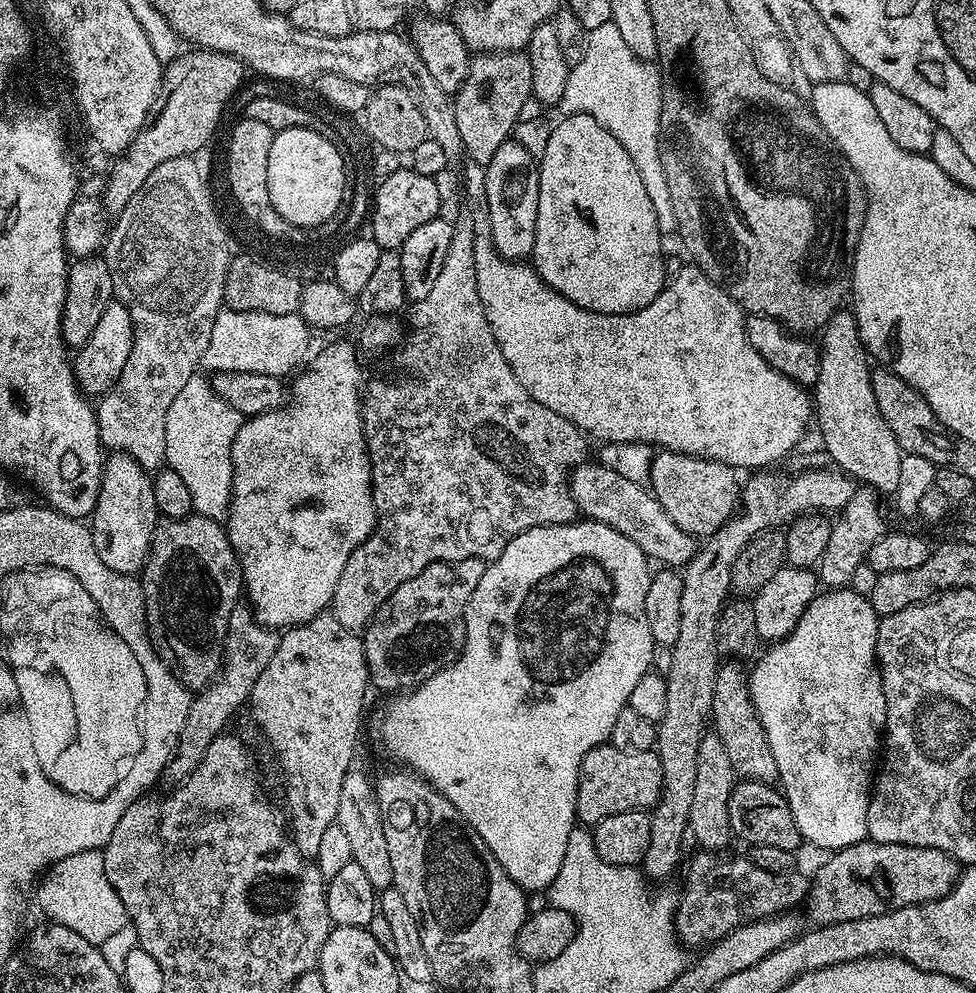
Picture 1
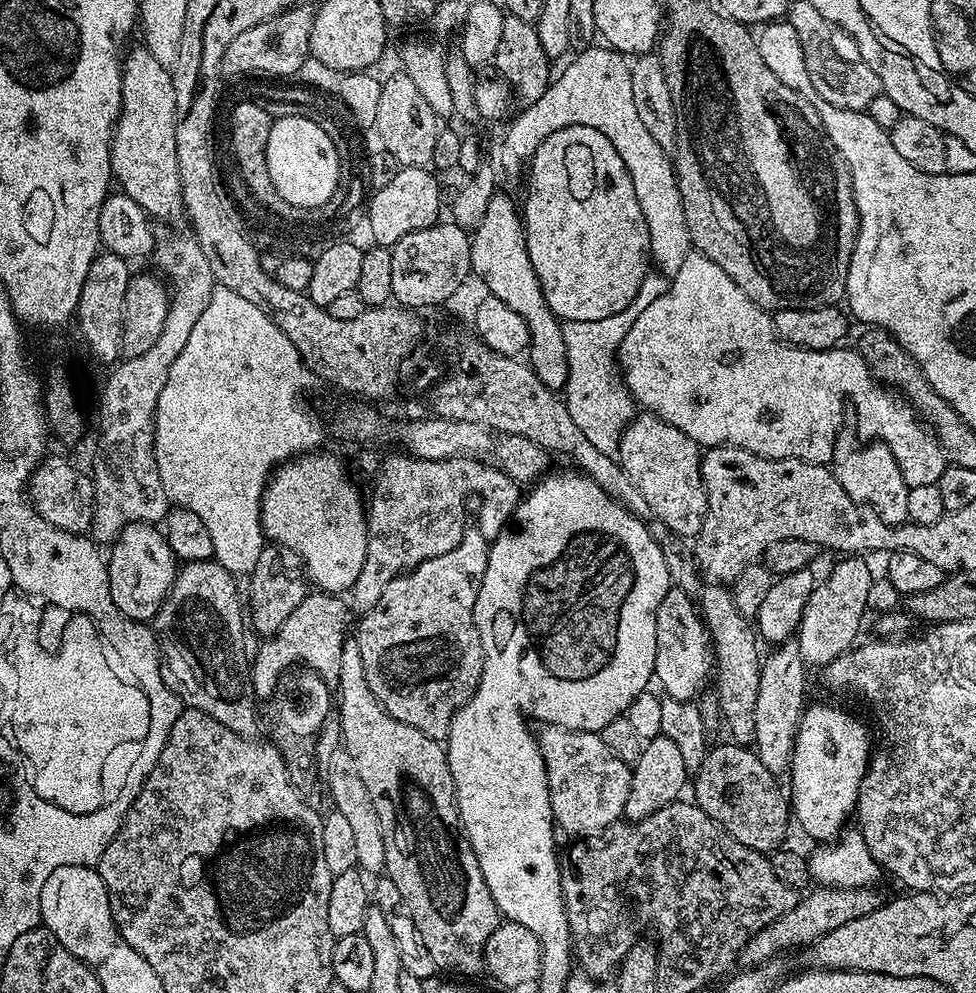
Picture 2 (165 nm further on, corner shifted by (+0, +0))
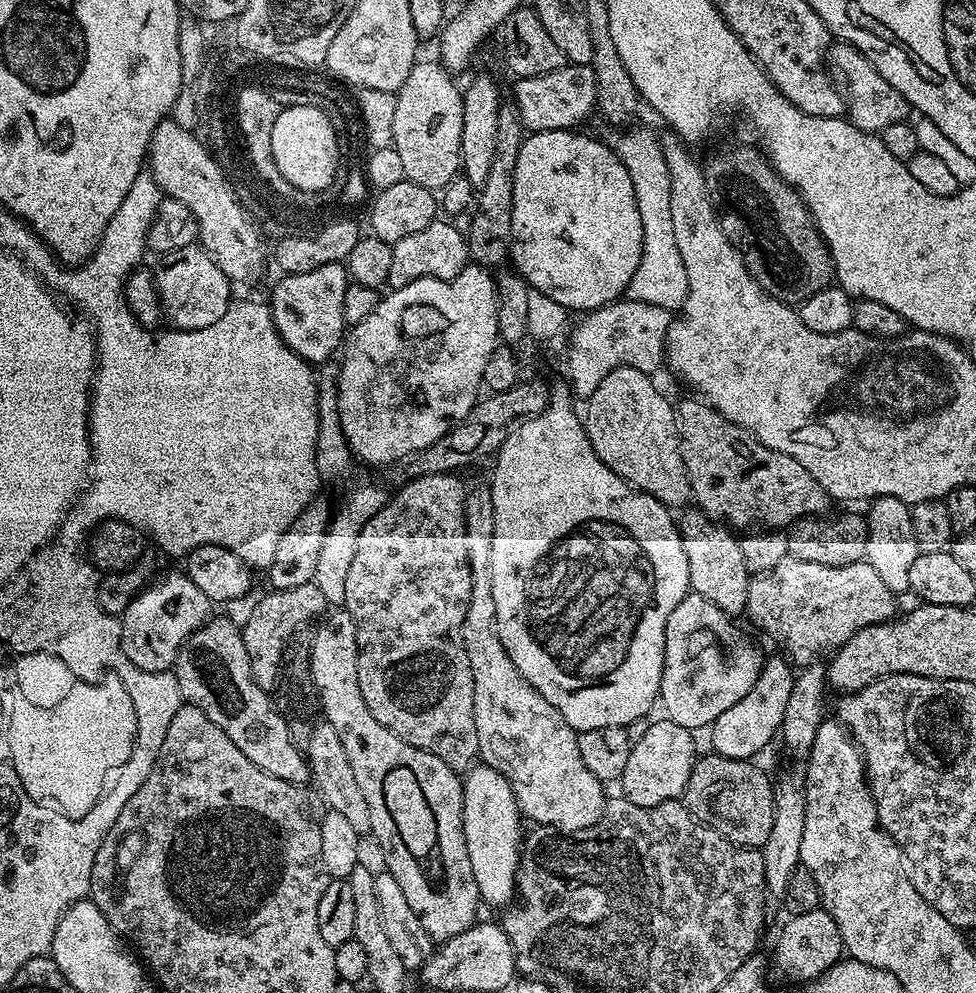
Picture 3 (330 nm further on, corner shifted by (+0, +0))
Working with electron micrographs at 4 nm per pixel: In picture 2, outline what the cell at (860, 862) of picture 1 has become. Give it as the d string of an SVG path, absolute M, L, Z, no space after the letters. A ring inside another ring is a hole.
M823 886L809 891L807 895L798 901L794 910L786 910L770 926L758 930L758 934L751 936L746 946L740 951L738 961L741 969L758 967L768 960L777 959L782 953L791 948L803 949L810 946L819 936L824 936L830 930L838 930L838 926L846 926L846 922L854 922L854 918L862 918L880 907L882 897L876 893L875 887L871 888L826 888ZM812 892L812 893L811 893ZM804 944L804 945L803 945Z

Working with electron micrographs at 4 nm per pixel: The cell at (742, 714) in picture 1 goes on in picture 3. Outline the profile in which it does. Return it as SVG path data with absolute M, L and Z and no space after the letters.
M699 510L685 511L684 517L679 517L678 527L682 538L682 550L686 550L686 566L690 566L689 589L698 593L706 602L714 602L718 610L729 614L744 612L746 606L746 594L748 593L748 582L750 573L746 570L746 558L742 558L742 546L737 533L733 529L712 520L704 512Z

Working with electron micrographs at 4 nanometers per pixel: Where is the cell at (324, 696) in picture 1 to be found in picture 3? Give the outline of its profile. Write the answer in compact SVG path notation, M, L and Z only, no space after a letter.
M315 583L294 586L293 588L278 588L269 591L269 596L264 596L248 612L248 617L242 623L244 641L246 642L246 654L250 654L250 674L254 674L254 682L266 690L271 689L277 681L278 675L278 642L276 644L276 631L280 628L280 623L285 620L288 626L311 624L317 618L323 617L326 612L326 603L322 592Z

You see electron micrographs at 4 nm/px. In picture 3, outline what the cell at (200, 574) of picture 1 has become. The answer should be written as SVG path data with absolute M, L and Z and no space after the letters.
M213 615L180 647L174 665L176 681L185 704L198 706L214 726L226 730L226 738L266 774L291 784L307 785L310 780L305 753L292 741L293 729L273 704L273 697L254 682L250 654L246 654L243 631L224 616Z

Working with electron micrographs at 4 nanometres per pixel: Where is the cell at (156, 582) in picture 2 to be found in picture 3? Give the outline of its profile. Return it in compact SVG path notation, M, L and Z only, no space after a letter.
M172 572L165 580L153 579L126 606L119 621L120 645L134 666L147 672L167 672L176 663L180 647L213 615L214 601L206 598L183 572Z

